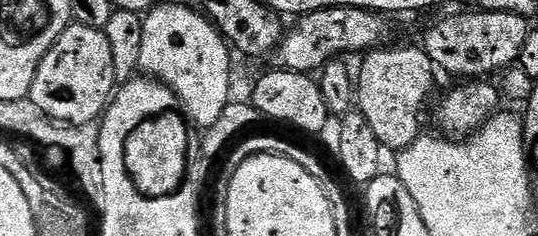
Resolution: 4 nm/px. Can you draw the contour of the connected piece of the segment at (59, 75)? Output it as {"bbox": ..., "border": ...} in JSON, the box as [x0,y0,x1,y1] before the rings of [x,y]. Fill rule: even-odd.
{"bbox":[28,23,115,127],"border":[[[71,23],[44,55],[28,99],[54,121],[86,127],[97,122],[106,112],[115,92],[112,46],[105,32]]]}

